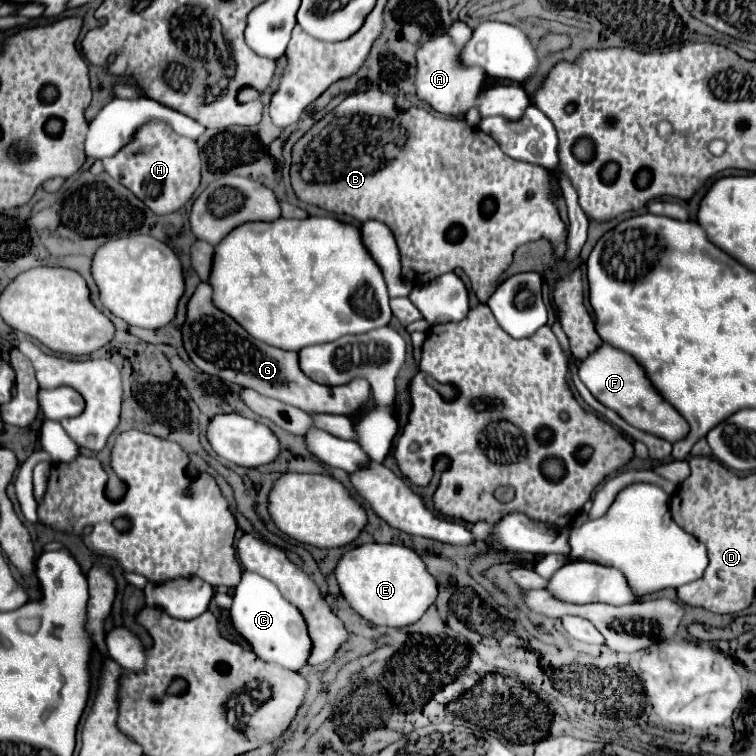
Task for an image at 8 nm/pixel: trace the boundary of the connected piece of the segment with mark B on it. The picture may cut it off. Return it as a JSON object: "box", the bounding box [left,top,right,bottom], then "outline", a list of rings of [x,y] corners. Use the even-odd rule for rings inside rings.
{"box":[290,91,568,303],"outline":[[[366,91],[366,93],[354,93],[350,97],[346,97],[332,113],[328,113],[324,119],[320,119],[296,145],[292,151],[292,169],[290,169],[290,177],[292,177],[292,189],[298,195],[300,201],[304,203],[312,203],[318,205],[326,211],[332,213],[342,213],[342,215],[352,215],[358,221],[368,221],[368,219],[376,219],[386,223],[394,237],[396,243],[400,247],[400,255],[402,255],[402,277],[412,281],[414,285],[424,285],[434,281],[436,277],[460,267],[466,271],[466,275],[472,281],[472,291],[476,293],[480,303],[486,303],[490,299],[490,295],[498,289],[500,285],[500,275],[512,265],[514,259],[514,251],[516,247],[528,243],[528,241],[536,241],[536,239],[548,239],[552,243],[554,249],[554,257],[556,259],[564,259],[566,251],[568,251],[568,227],[562,223],[560,215],[558,215],[558,207],[554,205],[554,191],[550,187],[550,173],[542,167],[536,165],[528,165],[528,163],[520,163],[512,157],[508,157],[498,143],[486,135],[484,131],[470,127],[464,119],[444,119],[444,117],[434,117],[432,113],[428,113],[426,109],[420,107],[410,107],[410,109],[398,109],[396,101],[392,95],[380,93],[380,91]],[[452,227],[460,227],[460,239],[450,239],[448,233]]]}

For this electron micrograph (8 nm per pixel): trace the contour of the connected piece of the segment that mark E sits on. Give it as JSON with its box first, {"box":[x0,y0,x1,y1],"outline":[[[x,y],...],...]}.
{"box":[334,543,438,625],"outline":[[[368,543],[356,547],[338,561],[334,573],[350,607],[374,625],[412,625],[434,605],[438,595],[438,581],[428,573],[422,557],[406,545]]]}

